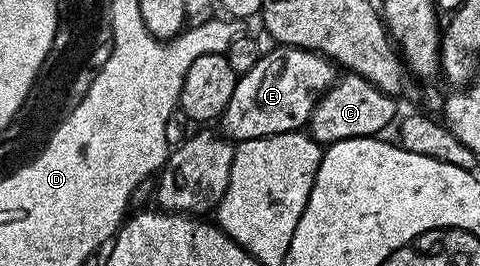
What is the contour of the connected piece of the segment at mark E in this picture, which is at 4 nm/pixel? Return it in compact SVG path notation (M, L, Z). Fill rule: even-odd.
M278 46L271 54L260 56L255 62L245 74L243 72L238 77L231 100L228 101L227 108L219 119L220 133L236 143L302 129L313 114L317 99L333 85L337 78L337 70L333 63L309 50Z

